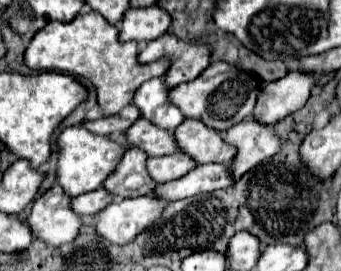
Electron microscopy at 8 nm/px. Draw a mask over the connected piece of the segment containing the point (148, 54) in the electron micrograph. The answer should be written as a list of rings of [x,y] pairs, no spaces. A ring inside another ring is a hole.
[[[164,34],[142,46],[138,52],[140,64],[150,64],[160,58],[170,58],[170,68],[164,74],[164,82],[166,86],[174,88],[182,82],[198,78],[202,70],[206,70],[206,66],[210,64],[210,48],[184,42],[180,38],[174,38],[172,34]]]

